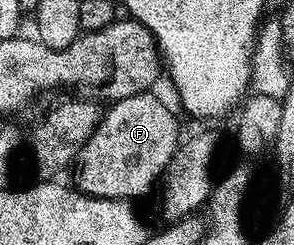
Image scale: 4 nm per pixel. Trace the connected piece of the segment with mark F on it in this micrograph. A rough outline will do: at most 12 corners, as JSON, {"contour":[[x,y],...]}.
{"contour":[[154,91],[102,113],[78,191],[138,201],[181,145]]}

